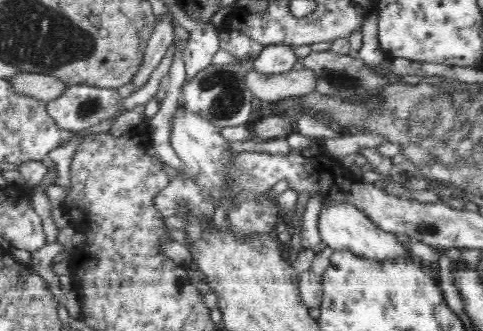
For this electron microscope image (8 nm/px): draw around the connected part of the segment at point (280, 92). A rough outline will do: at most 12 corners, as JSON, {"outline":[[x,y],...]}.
{"outline":[[307,68],[245,75],[246,88],[263,102],[316,92]]}

